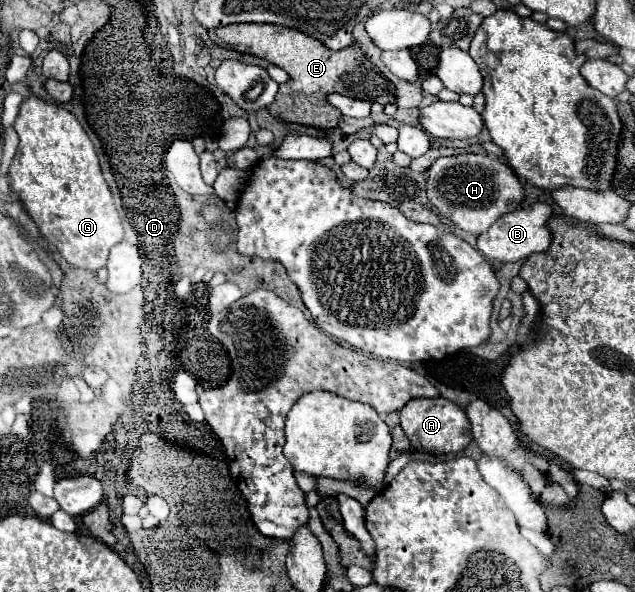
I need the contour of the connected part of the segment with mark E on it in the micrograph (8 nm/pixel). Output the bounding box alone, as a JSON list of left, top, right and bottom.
[269,28,393,134]

